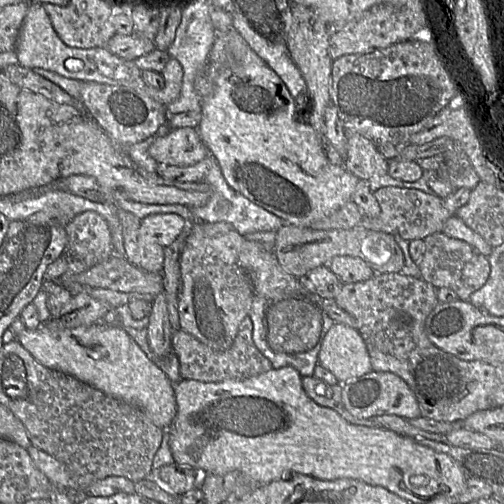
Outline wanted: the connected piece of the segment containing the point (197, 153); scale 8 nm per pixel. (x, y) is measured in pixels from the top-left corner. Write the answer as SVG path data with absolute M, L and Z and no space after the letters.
M192 127L172 129L156 139L149 152L158 164L173 166L190 166L209 155L199 131Z

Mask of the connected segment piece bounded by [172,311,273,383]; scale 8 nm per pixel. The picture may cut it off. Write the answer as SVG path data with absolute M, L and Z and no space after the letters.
M177 311L177 329L172 338L172 354L178 364L180 379L194 382L245 379L273 369L271 361L253 343L252 324L248 318L241 323L231 347L225 351L216 351L180 329L179 312Z

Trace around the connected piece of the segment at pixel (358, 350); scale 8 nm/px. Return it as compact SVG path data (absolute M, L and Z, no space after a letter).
M334 323L325 334L318 365L332 372L340 384L373 371L361 334L357 329L342 323Z

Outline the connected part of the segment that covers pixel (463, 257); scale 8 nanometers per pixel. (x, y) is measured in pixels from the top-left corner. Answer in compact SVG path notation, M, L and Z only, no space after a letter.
M440 231L424 238L424 243L425 252L418 264L420 277L435 288L450 288L458 299L468 300L488 280L491 268L488 257L480 254L467 242L449 237Z

